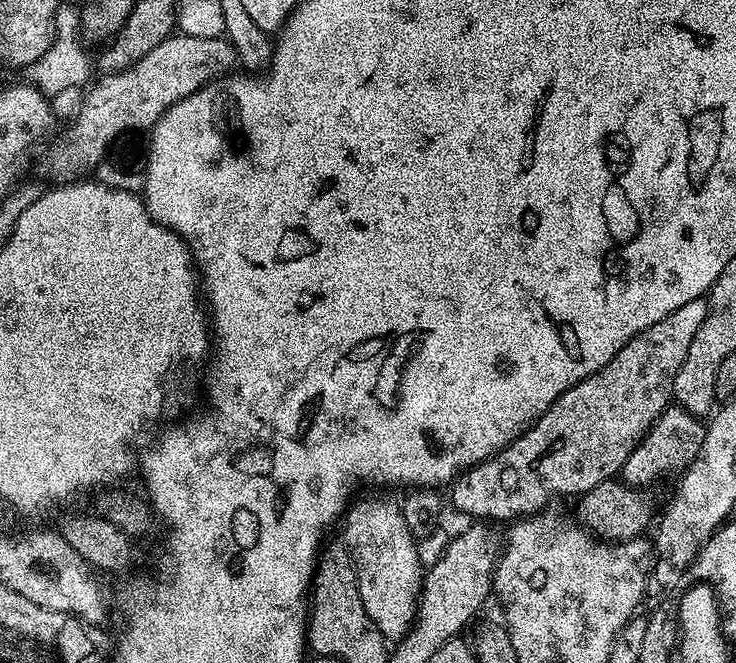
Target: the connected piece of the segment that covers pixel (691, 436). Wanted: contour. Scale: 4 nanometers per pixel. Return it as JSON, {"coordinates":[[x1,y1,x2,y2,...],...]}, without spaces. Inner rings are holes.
{"coordinates":[[670,406,659,418,656,424,638,442,638,446,626,458,622,469,622,480,625,484,645,486,659,476,668,476,671,472,683,473,684,469,700,455,700,447,704,441,706,424,701,417,690,414,679,406]]}

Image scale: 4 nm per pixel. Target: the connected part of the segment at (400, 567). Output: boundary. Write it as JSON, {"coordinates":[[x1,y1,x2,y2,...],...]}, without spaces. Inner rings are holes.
{"coordinates":[[364,496,361,500,353,499,350,507,347,509,346,515,343,517,344,524,344,540,343,547,348,550,348,557,352,559,352,565,356,571,358,578,358,594,362,594,362,606,366,606,366,614,370,614,370,618,374,622,374,626,378,626,378,630,388,642,399,642,404,639,404,635,410,631,412,625,416,623,416,608,420,605,420,589,424,586,425,565,420,563,420,554,418,550,417,537,413,536,412,531,406,526,406,518,402,511,401,505,396,504,392,500,387,500,384,496]]}

